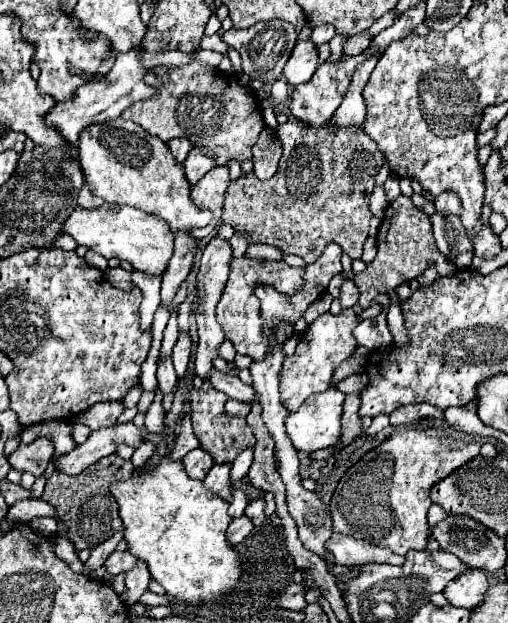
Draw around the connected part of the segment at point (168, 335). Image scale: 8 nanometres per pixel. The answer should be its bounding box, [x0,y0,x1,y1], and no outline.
[158,309,178,363]

